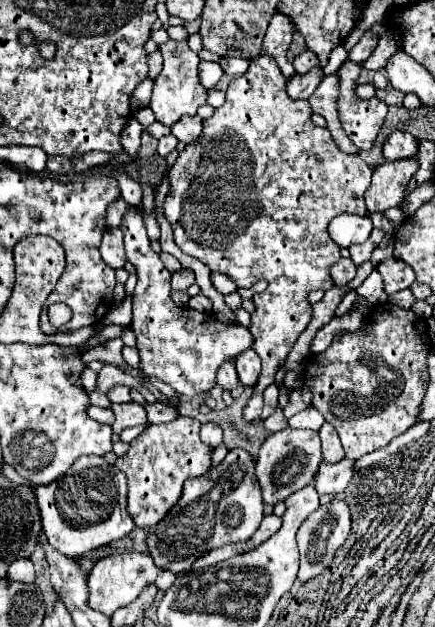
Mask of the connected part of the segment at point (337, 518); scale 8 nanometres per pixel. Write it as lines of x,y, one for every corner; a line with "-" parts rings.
333,501
327,507
319,507
317,511
313,511
307,517
307,521
303,521
303,525
297,533
297,545
301,551
299,579
307,581
307,579
319,575
323,569
327,569
333,561
335,551
345,543
349,531
351,531
351,515
349,515
349,507
343,501

